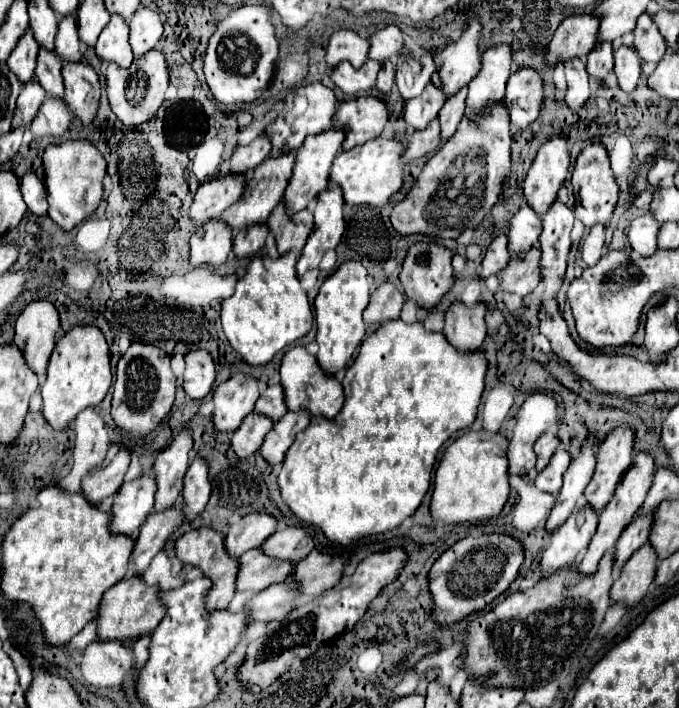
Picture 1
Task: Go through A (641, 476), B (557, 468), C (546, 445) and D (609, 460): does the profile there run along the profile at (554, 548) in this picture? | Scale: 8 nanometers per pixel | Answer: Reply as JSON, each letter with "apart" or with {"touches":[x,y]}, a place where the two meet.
{"A":{"touches":[589,540]},"B":"apart","C":"apart","D":{"touches":[592,507]}}

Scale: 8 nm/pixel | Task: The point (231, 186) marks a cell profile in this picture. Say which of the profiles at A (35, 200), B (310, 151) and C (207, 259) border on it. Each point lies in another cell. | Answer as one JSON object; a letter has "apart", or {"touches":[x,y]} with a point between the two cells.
{"A":"apart","B":"apart","C":{"touches":[209,219]}}

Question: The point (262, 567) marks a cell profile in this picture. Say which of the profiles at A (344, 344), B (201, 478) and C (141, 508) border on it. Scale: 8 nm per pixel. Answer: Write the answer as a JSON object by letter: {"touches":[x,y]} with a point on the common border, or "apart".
{"A":"apart","B":"apart","C":"apart"}

